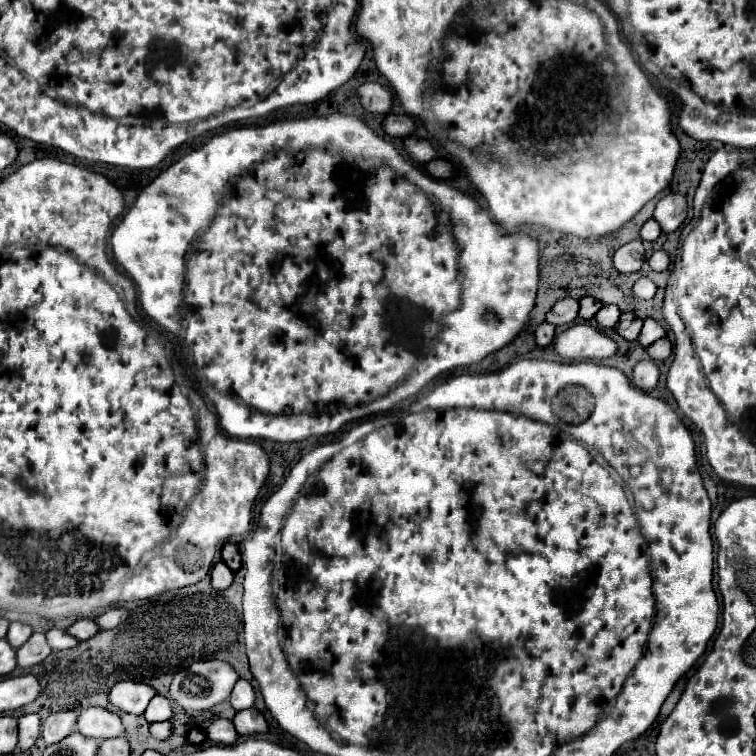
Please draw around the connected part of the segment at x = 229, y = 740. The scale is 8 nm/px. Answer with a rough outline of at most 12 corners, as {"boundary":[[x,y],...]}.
{"boundary":[[212,720],[206,728],[208,740],[234,744],[238,732],[232,720]]}

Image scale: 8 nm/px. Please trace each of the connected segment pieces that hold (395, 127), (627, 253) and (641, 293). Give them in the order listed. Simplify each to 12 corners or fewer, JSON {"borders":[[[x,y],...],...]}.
{"borders":[[[388,114],[382,128],[392,138],[406,138],[416,130],[414,118]],[[642,240],[620,246],[614,266],[622,274],[638,272],[644,262]],[[640,278],[634,284],[638,298],[652,298],[656,284],[648,278]]]}

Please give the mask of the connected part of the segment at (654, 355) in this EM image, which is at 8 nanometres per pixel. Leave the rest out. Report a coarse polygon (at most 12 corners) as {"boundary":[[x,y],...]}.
{"boundary":[[660,338],[646,350],[652,360],[666,360],[672,354],[668,338]]}

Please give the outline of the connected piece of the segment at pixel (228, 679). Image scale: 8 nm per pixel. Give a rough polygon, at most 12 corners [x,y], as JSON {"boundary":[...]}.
{"boundary":[[194,660],[170,694],[184,710],[230,698],[238,672],[224,660]]}

